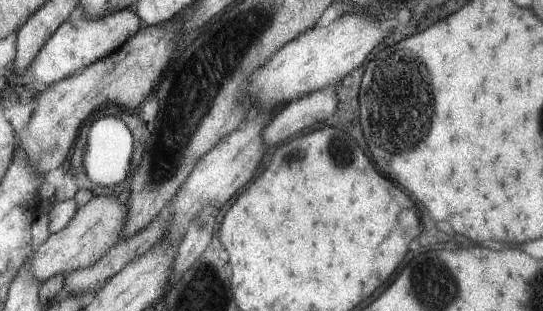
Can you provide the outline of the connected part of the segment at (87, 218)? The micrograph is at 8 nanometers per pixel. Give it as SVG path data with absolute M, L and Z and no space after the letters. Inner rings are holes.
M124 195L122 199L110 196L92 196L92 199L77 208L75 216L70 220L70 223L65 225L64 229L57 231L55 234L50 234L48 239L38 246L38 249L33 253L31 259L32 275L39 281L44 283L50 277L58 273L68 273L72 270L81 270L82 268L94 265L102 256L119 240L122 228L124 227L127 218L127 201Z

